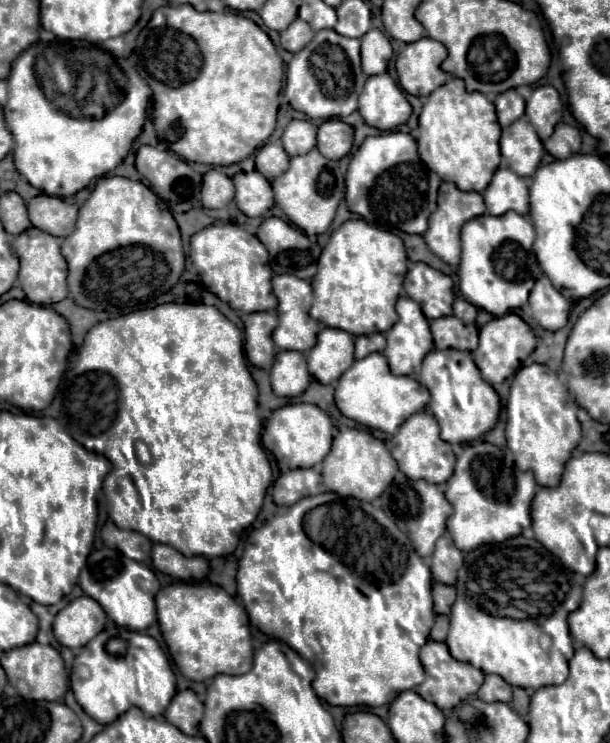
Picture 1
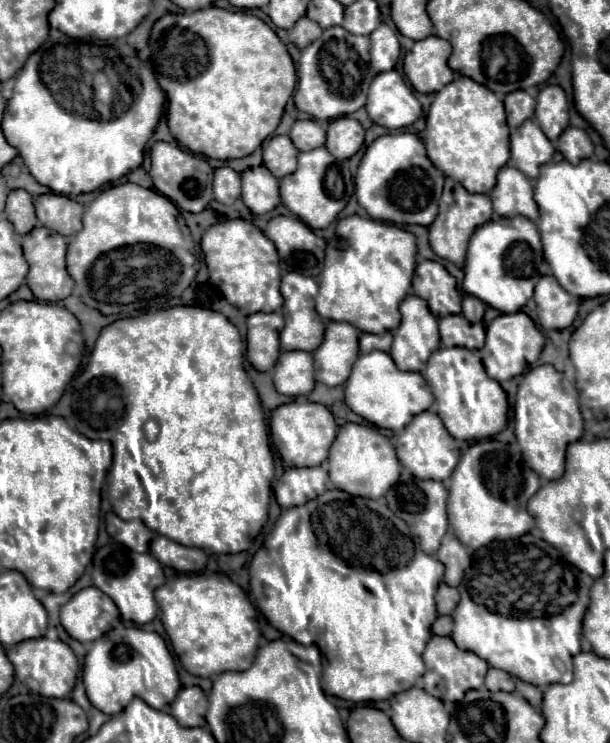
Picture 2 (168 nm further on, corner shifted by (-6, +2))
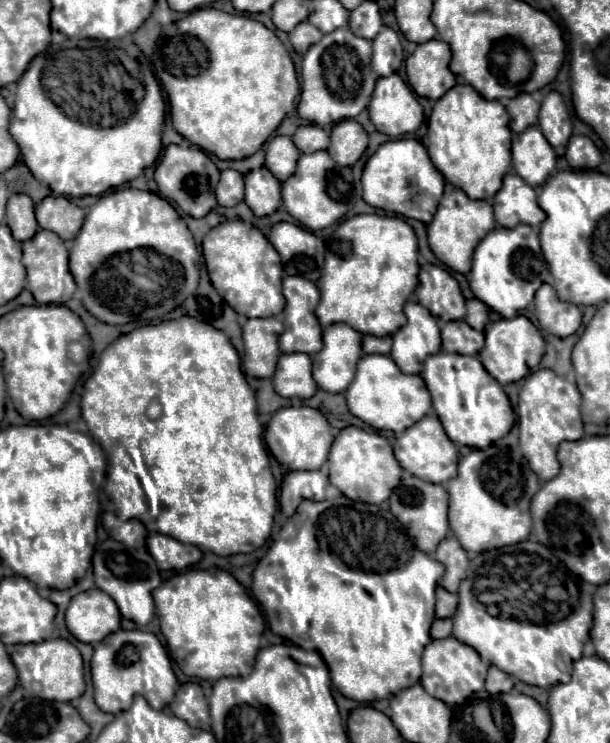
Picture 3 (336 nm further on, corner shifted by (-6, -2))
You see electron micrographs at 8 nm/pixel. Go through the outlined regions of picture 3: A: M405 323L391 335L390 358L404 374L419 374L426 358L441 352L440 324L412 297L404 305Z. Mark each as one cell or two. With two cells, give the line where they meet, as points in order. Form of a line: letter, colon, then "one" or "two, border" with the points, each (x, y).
A: one

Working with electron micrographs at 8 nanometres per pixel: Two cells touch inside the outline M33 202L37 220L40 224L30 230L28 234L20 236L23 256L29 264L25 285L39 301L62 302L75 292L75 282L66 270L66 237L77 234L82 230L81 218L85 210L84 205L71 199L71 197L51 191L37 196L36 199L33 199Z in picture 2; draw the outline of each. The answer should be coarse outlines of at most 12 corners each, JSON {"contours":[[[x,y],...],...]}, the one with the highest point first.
{"contours":[[[48,191],[33,199],[37,220],[64,237],[82,230],[84,205]],[[39,224],[20,236],[25,285],[39,301],[75,292],[66,237]]]}

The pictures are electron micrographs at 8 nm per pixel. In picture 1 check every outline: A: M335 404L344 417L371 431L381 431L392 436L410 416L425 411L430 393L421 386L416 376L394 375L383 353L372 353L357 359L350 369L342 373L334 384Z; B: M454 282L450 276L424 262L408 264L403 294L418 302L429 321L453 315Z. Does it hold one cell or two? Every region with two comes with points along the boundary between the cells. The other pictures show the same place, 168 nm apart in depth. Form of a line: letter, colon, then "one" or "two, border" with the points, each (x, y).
A: one
B: one

